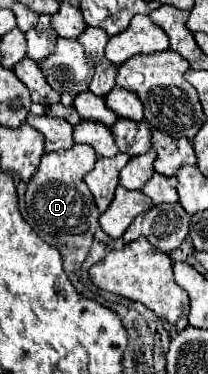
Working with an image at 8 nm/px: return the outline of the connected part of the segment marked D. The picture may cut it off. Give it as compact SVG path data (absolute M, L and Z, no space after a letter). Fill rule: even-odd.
M72 145L66 151L58 153L44 153L40 167L36 175L30 179L28 189L26 189L26 221L36 229L44 231L40 237L50 245L52 241L46 239L46 235L52 233L82 233L88 231L94 223L98 223L100 211L94 203L94 197L90 189L84 183L84 175L94 167L96 163L96 153L90 145Z

